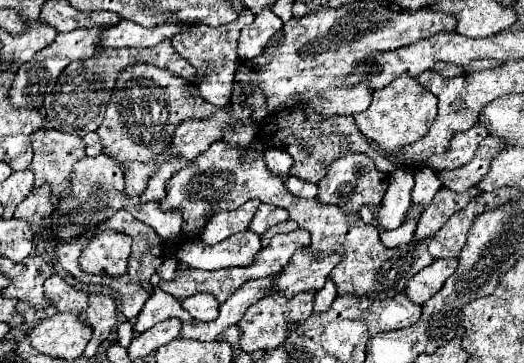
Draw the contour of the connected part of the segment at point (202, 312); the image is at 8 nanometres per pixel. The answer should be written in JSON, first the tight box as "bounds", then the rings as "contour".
{"bounds":[181,294,219,322],"contour":[[[195,294],[189,296],[185,300],[181,300],[181,306],[195,318],[201,322],[209,322],[217,318],[217,310],[219,310],[219,302],[209,296],[209,294]]]}

